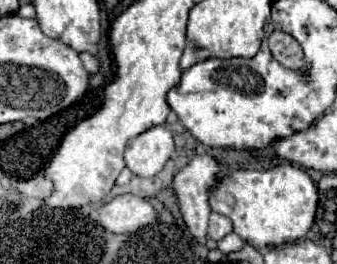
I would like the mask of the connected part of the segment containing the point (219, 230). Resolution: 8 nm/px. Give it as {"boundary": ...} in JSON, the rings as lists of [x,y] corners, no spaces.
{"boundary":[[[211,212],[211,218],[209,218],[209,236],[213,240],[221,240],[223,236],[231,234],[233,232],[233,224],[227,216],[221,216],[217,212]]]}

